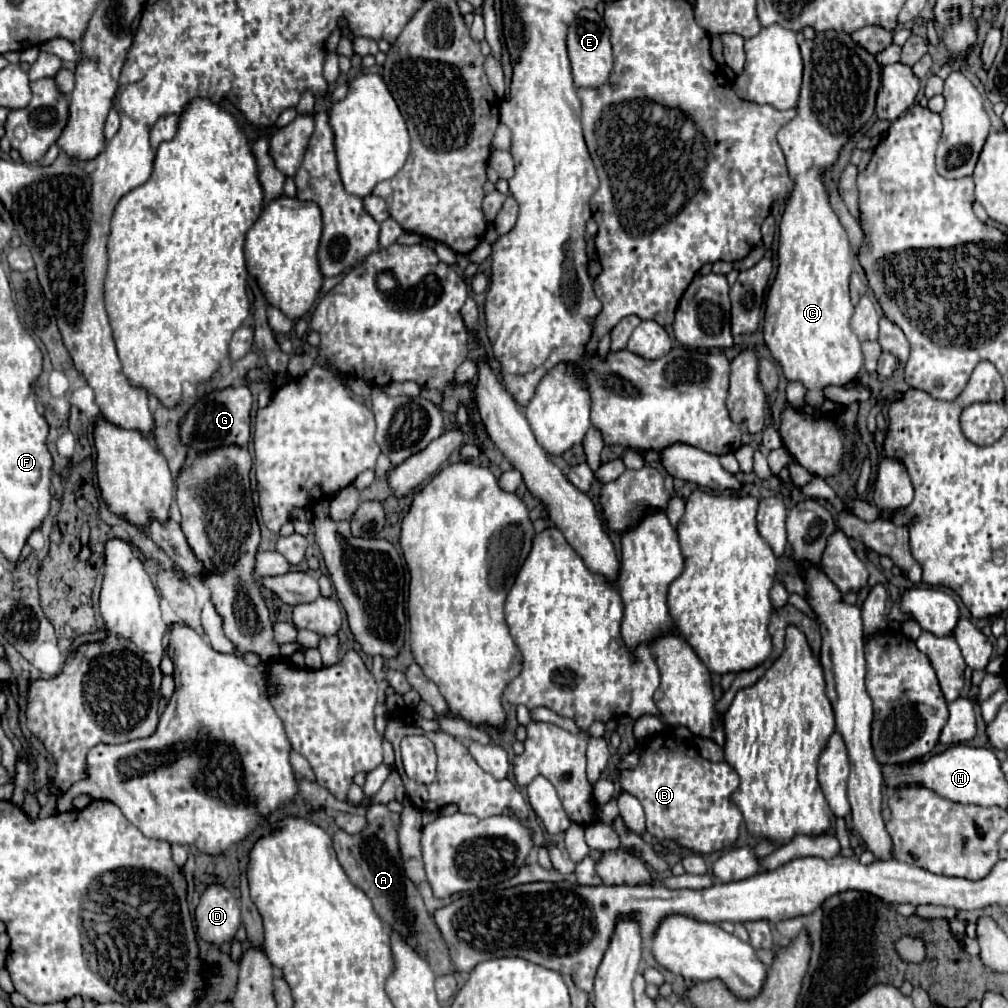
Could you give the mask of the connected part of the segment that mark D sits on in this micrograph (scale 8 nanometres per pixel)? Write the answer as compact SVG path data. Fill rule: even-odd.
M212 884L200 896L200 904L194 912L198 936L210 944L224 944L234 938L240 928L238 900L220 884Z

